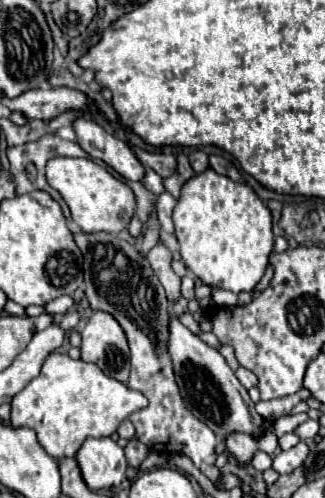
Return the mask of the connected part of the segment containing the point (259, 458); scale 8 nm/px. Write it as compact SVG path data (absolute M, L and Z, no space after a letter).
M256 452L254 456L252 456L252 466L256 468L256 470L260 470L260 472L264 472L264 470L268 470L270 466L272 466L272 458L266 454L266 452Z

